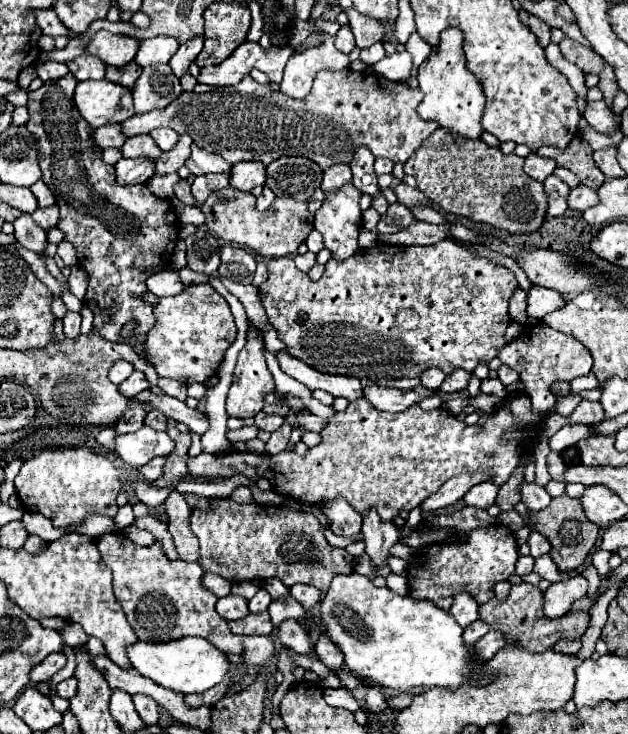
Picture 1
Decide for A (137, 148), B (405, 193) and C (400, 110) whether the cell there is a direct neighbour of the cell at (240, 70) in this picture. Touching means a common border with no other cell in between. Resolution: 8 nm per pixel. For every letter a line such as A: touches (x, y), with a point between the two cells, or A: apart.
A: apart
B: apart
C: touches (225, 85)

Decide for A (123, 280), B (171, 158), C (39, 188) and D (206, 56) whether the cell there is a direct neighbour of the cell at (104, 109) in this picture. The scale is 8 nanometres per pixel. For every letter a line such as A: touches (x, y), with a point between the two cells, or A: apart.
A: touches (78, 110)
B: apart
C: apart
D: apart

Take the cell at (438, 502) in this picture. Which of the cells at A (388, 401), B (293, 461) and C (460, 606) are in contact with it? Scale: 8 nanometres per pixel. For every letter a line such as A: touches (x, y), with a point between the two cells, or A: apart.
A: apart
B: touches (454, 476)
C: apart

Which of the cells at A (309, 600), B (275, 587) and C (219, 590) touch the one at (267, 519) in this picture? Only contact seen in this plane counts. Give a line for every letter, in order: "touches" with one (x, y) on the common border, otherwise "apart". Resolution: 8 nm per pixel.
A: touches (308, 584)
B: touches (277, 578)
C: touches (220, 576)

